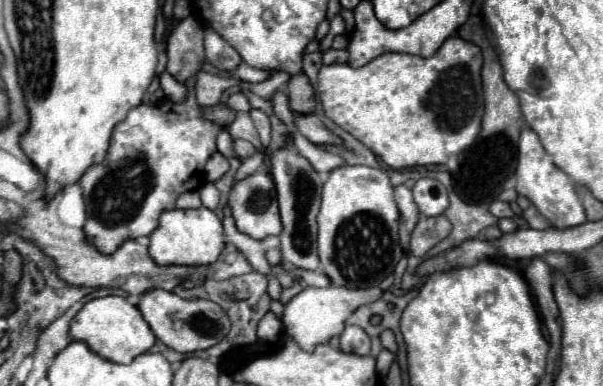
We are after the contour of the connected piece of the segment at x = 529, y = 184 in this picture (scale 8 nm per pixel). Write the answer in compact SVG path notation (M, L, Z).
M524 129L518 143L518 167L516 167L516 191L518 195L524 195L532 201L532 205L552 223L556 229L568 229L578 227L580 223L586 223L586 211L584 205L576 193L574 181L560 171L550 155L540 145L538 135L532 129Z

